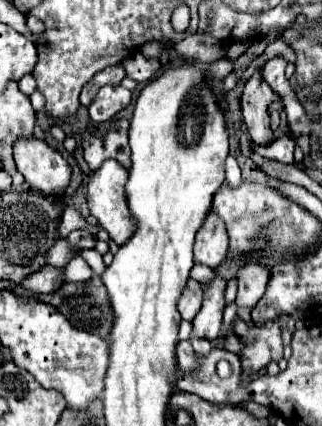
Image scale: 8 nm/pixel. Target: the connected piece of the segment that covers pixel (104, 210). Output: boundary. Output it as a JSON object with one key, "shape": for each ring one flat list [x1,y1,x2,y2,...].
{"shape":[[109,159,101,165,101,169,97,173,91,175,91,181,87,183,87,203,89,203,91,215,97,217,97,221,103,225,103,229,107,229,109,237,117,245,123,245,135,231,135,221,133,221,133,215,129,213,129,205,127,205,127,197,125,197,127,175,129,173,123,165]]}

